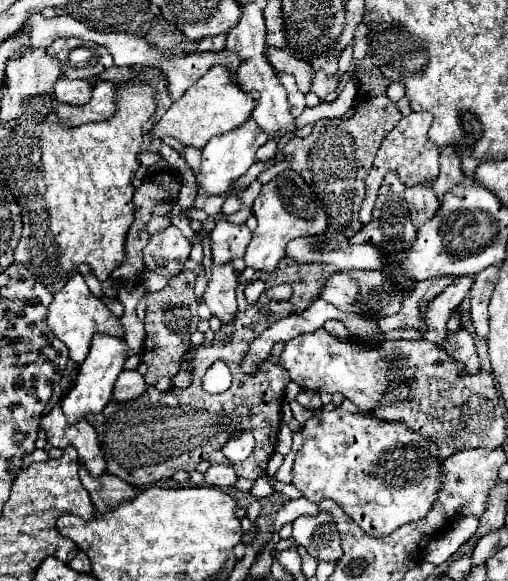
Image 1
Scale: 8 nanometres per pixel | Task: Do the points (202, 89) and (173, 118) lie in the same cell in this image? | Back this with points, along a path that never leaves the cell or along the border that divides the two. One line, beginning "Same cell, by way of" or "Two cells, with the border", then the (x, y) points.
Same cell, by way of (190, 104)

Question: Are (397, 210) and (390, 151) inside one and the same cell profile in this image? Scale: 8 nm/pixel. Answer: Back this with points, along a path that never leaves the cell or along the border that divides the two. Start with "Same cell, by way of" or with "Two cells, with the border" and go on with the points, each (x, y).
Two cells, with the border (379, 190), (381, 184), (384, 182), (384, 179), (387, 177), (387, 174), (390, 173), (398, 174), (400, 176), (400, 179), (406, 184), (406, 187)

